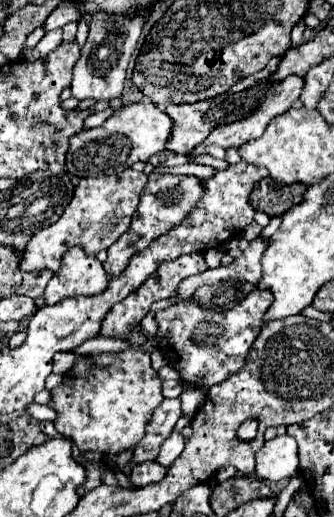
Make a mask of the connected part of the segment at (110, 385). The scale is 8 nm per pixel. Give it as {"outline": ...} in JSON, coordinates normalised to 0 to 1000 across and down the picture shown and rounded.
{"outline":[[[389,669],[353,685],[305,681],[228,692],[180,747],[156,754],[156,785],[174,801],[162,824],[222,851],[240,874],[353,878],[419,855],[455,793],[485,778],[479,731],[449,708],[449,685]]]}

